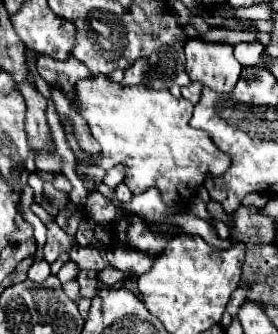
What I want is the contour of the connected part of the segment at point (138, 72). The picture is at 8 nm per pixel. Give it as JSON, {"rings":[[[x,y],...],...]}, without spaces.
{"rings":[[[140,58],[138,62],[134,62],[134,66],[124,70],[124,80],[120,82],[120,86],[138,86],[142,82],[146,70],[148,70],[148,60]]]}

